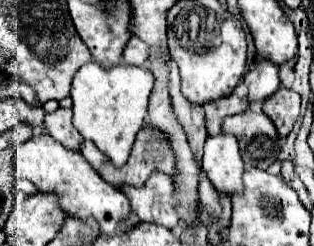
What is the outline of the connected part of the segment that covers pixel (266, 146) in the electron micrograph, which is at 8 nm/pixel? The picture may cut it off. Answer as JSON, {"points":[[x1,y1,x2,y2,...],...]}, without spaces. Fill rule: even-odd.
{"points":[[245,110,235,116,227,116,223,122,223,132,235,134,239,138,239,148,245,166,255,166,267,170,277,160,277,140,279,134,275,124,261,110]]}

